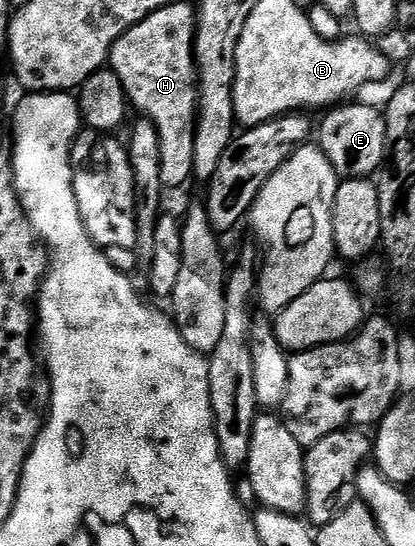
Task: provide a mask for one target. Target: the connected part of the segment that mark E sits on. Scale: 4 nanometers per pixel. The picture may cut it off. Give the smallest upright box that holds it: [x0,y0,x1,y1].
[316,103,386,179]

